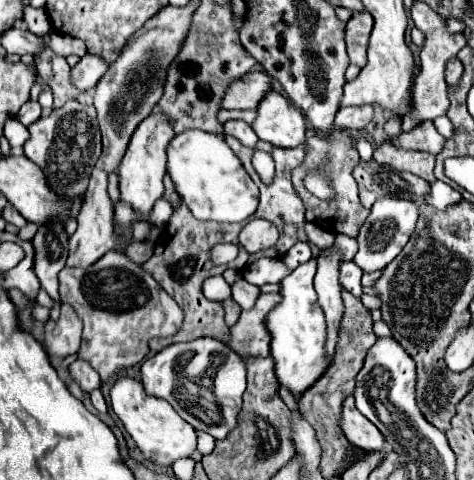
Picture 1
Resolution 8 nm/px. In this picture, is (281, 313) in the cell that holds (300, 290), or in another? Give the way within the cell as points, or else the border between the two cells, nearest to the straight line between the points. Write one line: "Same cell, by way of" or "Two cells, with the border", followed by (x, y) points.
Same cell, by way of (290, 301)

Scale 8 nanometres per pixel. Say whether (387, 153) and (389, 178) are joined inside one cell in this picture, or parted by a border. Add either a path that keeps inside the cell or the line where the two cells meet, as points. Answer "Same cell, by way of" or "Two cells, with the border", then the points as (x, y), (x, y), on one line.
Two cells, with the border (373, 157), (376, 159), (376, 162), (387, 164), (394, 168), (394, 170), (398, 170), (398, 172), (415, 174), (430, 183)

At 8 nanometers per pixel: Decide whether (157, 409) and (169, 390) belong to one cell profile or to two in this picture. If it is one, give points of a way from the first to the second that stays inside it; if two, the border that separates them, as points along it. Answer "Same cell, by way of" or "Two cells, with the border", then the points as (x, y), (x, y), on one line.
Two cells, with the border (141, 380), (148, 394), (167, 400), (170, 406), (197, 431)

